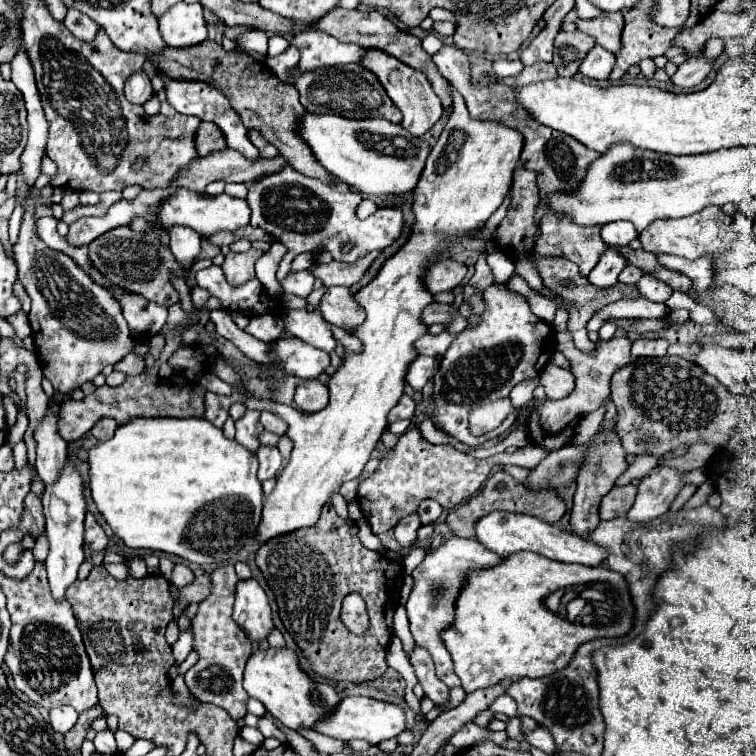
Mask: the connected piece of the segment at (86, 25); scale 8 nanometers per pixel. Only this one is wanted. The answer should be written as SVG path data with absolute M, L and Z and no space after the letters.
M68 10L66 18L64 18L64 26L80 40L90 42L98 30L96 22L92 22L92 18L88 18L86 14L80 14L78 10Z

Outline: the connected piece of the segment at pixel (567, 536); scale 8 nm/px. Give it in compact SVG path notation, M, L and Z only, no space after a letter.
M492 512L486 514L484 518L480 518L474 524L474 540L480 542L486 550L492 550L494 554L512 554L512 552L536 552L542 554L550 560L558 560L558 562L576 562L576 564L584 564L584 566L598 566L604 562L606 558L606 550L596 546L590 540L582 540L576 534L568 532L568 530L560 530L558 526L550 526L534 516L526 516L526 514L512 514L512 512Z

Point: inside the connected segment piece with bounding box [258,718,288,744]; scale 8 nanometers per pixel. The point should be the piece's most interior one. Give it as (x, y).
(267, 727)

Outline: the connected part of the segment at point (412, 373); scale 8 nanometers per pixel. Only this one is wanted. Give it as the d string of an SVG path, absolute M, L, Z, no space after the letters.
M418 356L406 374L406 382L408 386L412 386L414 390L422 390L426 386L426 382L434 376L436 372L436 358L434 356Z

